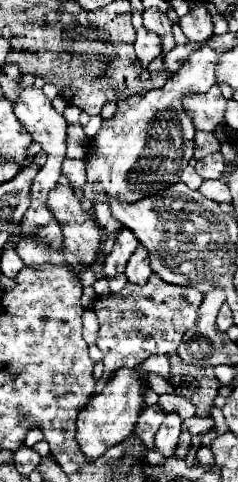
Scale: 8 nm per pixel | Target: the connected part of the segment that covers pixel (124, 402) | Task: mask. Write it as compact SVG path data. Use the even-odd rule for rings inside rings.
M118 369L112 379L104 385L104 389L90 397L88 405L80 411L80 417L76 421L76 439L80 443L82 453L88 459L100 457L108 447L128 439L128 435L134 433L136 419L144 409L144 393L150 389L150 385L140 377L136 369Z

